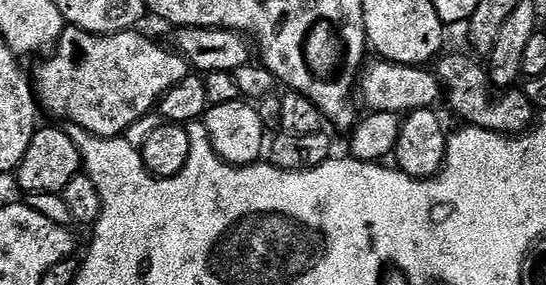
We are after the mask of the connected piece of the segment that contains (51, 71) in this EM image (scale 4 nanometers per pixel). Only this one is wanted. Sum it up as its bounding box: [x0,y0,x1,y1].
[34,26,190,138]

